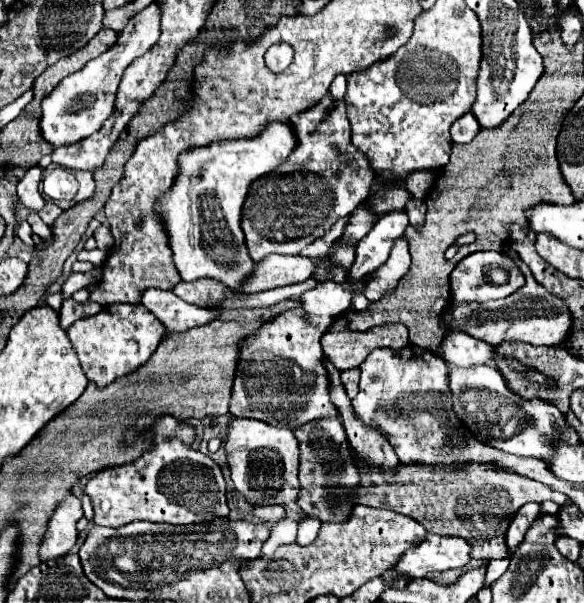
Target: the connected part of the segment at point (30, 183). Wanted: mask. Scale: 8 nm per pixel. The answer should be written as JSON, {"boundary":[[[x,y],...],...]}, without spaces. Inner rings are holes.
{"boundary":[[[31,167],[27,169],[27,173],[23,175],[23,179],[19,181],[17,185],[17,195],[21,199],[21,203],[29,209],[29,211],[41,211],[43,205],[45,205],[45,199],[43,195],[39,195],[39,181],[41,181],[41,167]]]}

